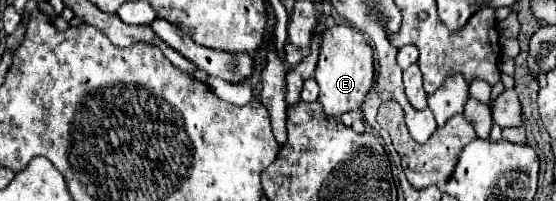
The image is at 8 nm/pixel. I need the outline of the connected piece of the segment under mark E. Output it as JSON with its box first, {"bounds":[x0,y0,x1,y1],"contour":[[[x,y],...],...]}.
{"bounds":[315,25,375,117],"contour":[[[333,25],[321,37],[319,61],[315,69],[315,81],[319,83],[319,101],[323,111],[333,117],[361,109],[367,93],[375,83],[375,63],[373,49],[365,35],[349,25]]]}

